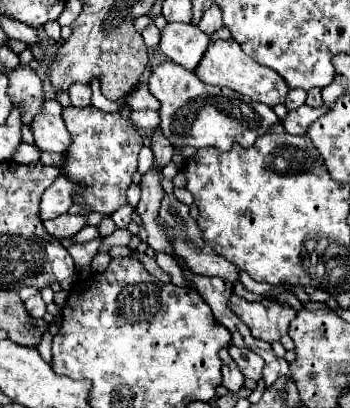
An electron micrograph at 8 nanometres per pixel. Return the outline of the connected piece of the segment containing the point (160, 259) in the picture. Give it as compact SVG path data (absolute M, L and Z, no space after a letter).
M156 252L156 262L158 262L158 266L164 270L164 272L168 272L170 276L172 276L172 284L182 284L182 286L192 286L192 284L188 284L184 278L182 278L182 270L176 266L176 262L172 262L172 256L168 256L168 254L160 254L160 252Z

